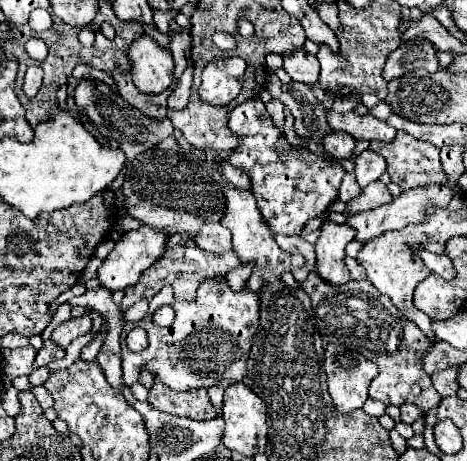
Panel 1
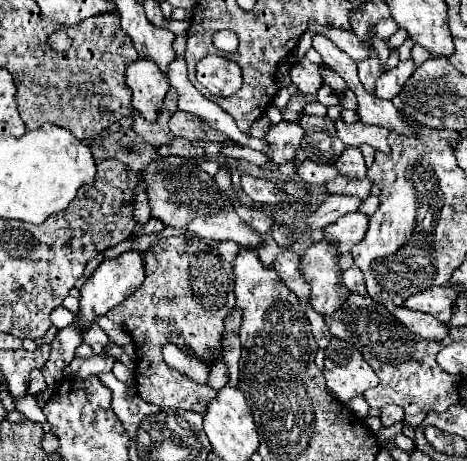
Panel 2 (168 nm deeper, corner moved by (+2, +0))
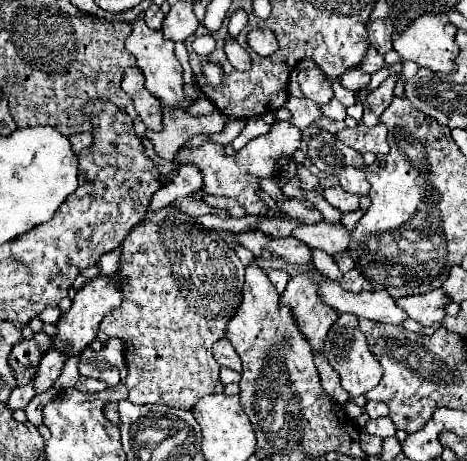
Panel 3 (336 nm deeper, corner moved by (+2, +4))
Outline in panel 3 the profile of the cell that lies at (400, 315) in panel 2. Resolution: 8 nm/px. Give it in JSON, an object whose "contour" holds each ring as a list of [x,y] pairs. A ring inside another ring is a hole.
{"contour":[[[329,281],[319,287],[319,295],[329,307],[341,313],[353,313],[357,317],[393,325],[401,325],[405,319],[409,319],[409,315],[397,307],[395,299],[387,291],[349,293],[341,289],[337,281]]]}

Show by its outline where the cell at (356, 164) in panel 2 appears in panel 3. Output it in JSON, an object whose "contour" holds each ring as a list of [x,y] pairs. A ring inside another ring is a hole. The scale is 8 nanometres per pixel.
{"contour":[[[343,167],[339,173],[335,173],[335,177],[339,179],[339,185],[349,193],[363,195],[369,191],[369,183],[365,179],[365,173],[359,167]]]}

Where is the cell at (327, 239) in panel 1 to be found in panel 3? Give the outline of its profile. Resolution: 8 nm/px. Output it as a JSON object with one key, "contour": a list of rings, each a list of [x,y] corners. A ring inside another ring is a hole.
{"contour":[[[307,269],[305,273],[291,277],[287,289],[281,293],[281,305],[289,305],[293,309],[293,315],[303,335],[311,341],[313,351],[321,351],[329,327],[339,315],[333,307],[321,303],[317,291],[323,281],[329,281],[329,277],[319,269]]]}

